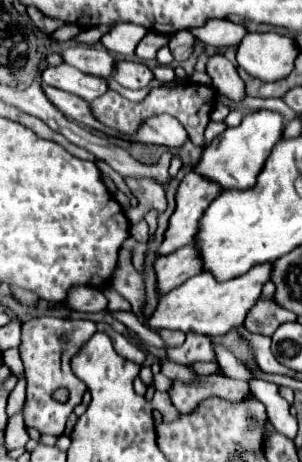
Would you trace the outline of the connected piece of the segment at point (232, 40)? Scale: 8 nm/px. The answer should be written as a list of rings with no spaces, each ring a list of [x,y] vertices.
[[[214,19],[208,21],[204,27],[200,29],[192,29],[192,35],[198,37],[202,43],[206,45],[214,45],[214,47],[236,47],[238,41],[246,35],[246,29],[238,23],[232,23],[228,19]]]

